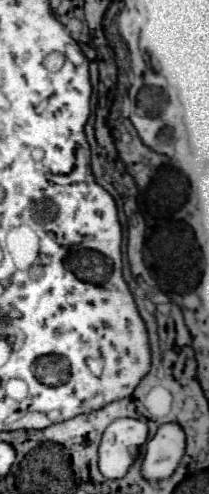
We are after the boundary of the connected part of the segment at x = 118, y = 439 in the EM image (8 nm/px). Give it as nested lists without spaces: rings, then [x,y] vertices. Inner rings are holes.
[[[110,424],[101,438],[98,449],[100,472],[110,478],[122,478],[132,466],[138,448],[147,441],[148,426],[139,424]]]

